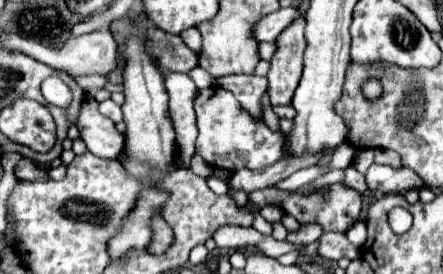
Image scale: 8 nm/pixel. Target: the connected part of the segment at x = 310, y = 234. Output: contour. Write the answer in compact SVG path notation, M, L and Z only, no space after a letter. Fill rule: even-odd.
M301 225L301 229L297 233L287 235L287 241L291 241L291 243L315 243L321 235L323 235L323 231L319 229L319 225Z

